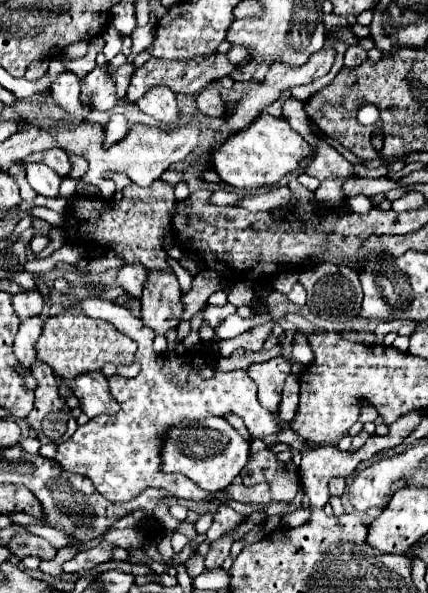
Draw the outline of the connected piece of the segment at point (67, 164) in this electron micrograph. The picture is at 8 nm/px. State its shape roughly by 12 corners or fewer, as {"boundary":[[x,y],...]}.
{"boundary":[[51,149],[49,159],[41,159],[61,177],[73,169],[63,149]]}

